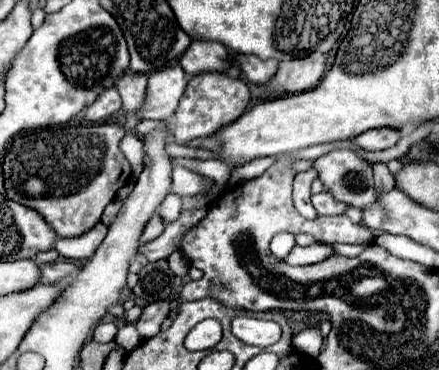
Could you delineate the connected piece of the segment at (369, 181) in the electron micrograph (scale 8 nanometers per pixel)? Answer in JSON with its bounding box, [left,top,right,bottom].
[315,151,373,211]

